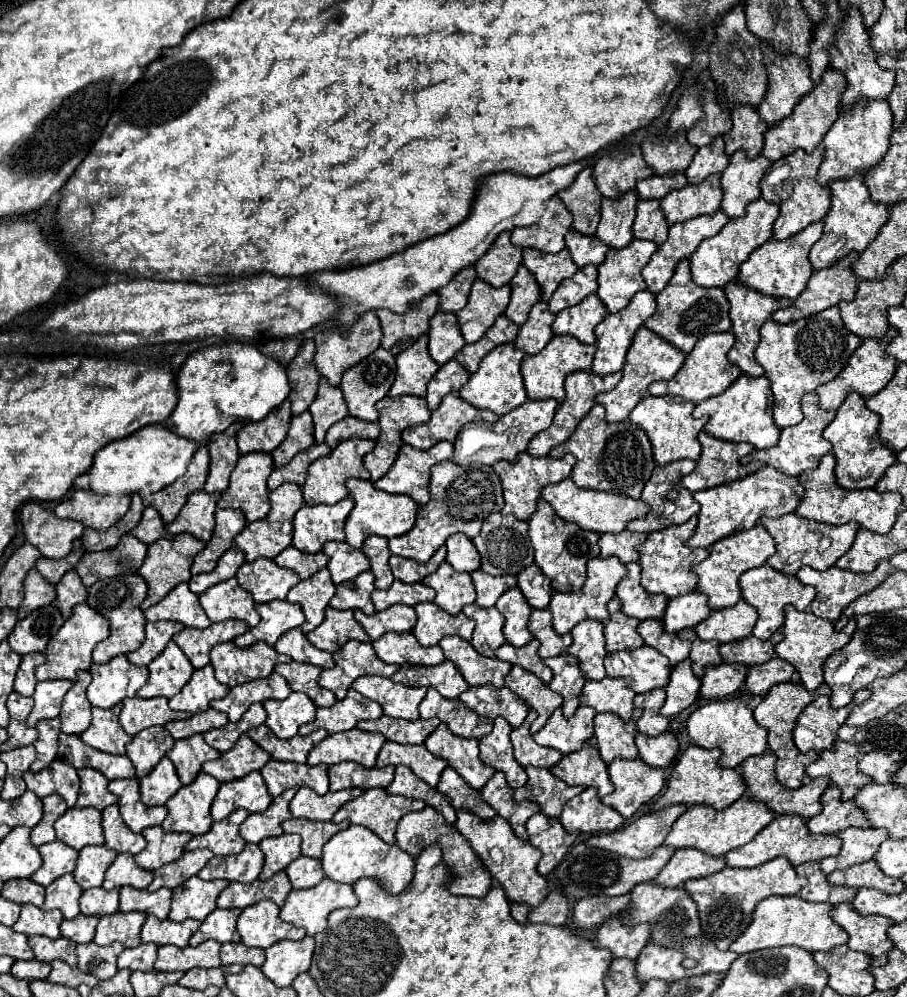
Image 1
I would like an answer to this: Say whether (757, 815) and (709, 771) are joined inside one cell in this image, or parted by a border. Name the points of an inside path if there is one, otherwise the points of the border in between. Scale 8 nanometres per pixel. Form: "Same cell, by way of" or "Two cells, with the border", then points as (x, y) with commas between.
Two cells, with the border (687, 807), (705, 805), (715, 810), (723, 811), (739, 800), (739, 798), (746, 795)

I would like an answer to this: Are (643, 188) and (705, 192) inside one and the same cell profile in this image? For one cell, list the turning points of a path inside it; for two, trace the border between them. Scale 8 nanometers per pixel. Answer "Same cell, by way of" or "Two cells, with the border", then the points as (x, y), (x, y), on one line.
Two cells, with the border (660, 201), (664, 197), (667, 197), (667, 194), (669, 194), (669, 192), (680, 190), (681, 188), (687, 186), (688, 183)

